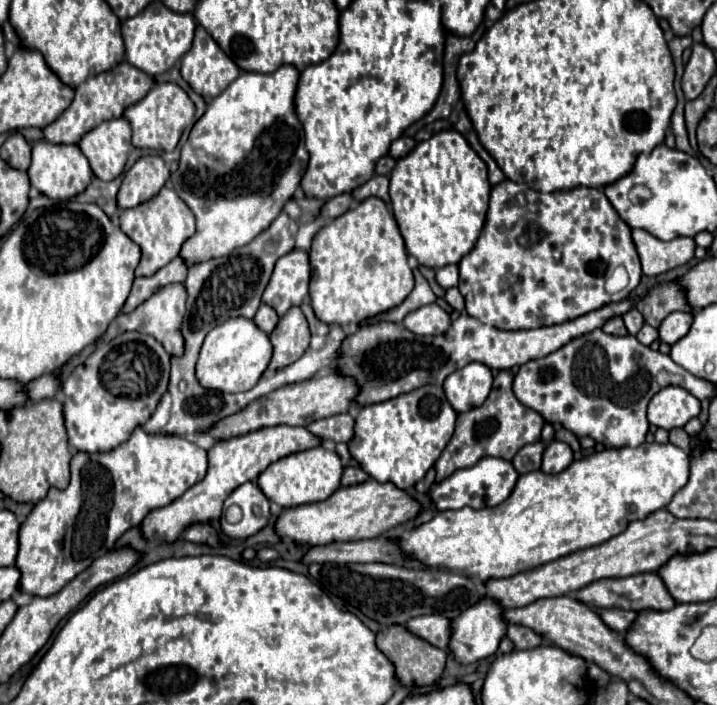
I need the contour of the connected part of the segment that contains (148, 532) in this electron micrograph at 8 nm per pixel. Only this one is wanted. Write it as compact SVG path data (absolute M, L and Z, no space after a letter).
M276 425L276 427L264 427L240 437L232 437L226 441L214 443L212 449L208 449L208 473L204 481L190 487L180 499L170 503L168 507L154 509L146 515L140 529L146 539L164 539L168 543L176 541L182 531L192 523L208 523L214 519L220 519L224 499L242 483L256 481L258 475L272 465L276 459L282 459L284 455L292 455L296 451L306 451L308 447L322 445L322 439L316 439L306 427L292 427L292 425Z

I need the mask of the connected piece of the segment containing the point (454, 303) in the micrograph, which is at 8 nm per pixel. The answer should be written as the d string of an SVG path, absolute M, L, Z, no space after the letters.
M458 287L448 289L444 299L446 299L446 303L448 303L454 311L464 311L464 297L462 297L462 293L458 291Z

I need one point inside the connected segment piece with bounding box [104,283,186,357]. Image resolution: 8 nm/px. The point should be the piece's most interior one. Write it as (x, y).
(161, 316)

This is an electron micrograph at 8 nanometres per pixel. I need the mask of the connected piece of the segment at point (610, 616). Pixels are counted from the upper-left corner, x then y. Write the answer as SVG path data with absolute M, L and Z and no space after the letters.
M596 609L596 613L602 617L602 621L618 631L618 633L626 633L632 629L632 623L636 621L636 613L634 611L622 611L622 609Z

